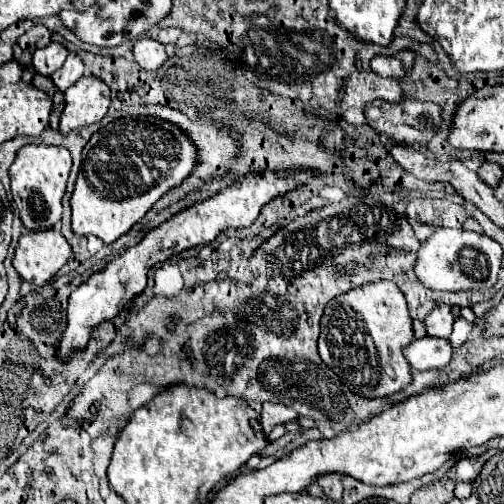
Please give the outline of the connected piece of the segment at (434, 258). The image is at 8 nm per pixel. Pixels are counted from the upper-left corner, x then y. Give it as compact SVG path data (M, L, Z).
M463 228L435 230L427 242L419 246L415 260L415 276L429 290L457 292L457 290L487 290L497 282L501 268L501 246L485 234L467 232Z

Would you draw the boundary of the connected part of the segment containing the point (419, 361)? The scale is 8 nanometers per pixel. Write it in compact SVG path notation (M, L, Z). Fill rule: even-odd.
M419 338L403 348L403 356L415 370L441 370L449 364L453 348L449 340L443 338Z

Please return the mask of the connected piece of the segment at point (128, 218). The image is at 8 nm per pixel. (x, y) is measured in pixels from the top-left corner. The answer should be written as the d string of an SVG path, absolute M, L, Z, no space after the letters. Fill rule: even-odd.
M119 118L107 128L95 132L87 146L83 148L83 162L77 176L77 184L71 196L71 228L79 236L97 236L105 244L115 242L119 236L127 234L129 228L139 222L147 210L173 186L181 184L195 168L195 146L189 138L173 124L161 118ZM123 154L129 158L123 164Z

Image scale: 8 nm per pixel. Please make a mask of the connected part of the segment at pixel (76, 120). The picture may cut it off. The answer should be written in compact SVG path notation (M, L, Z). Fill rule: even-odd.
M83 76L75 86L65 92L65 108L61 114L59 132L67 134L71 130L99 122L109 108L109 88L95 76Z

